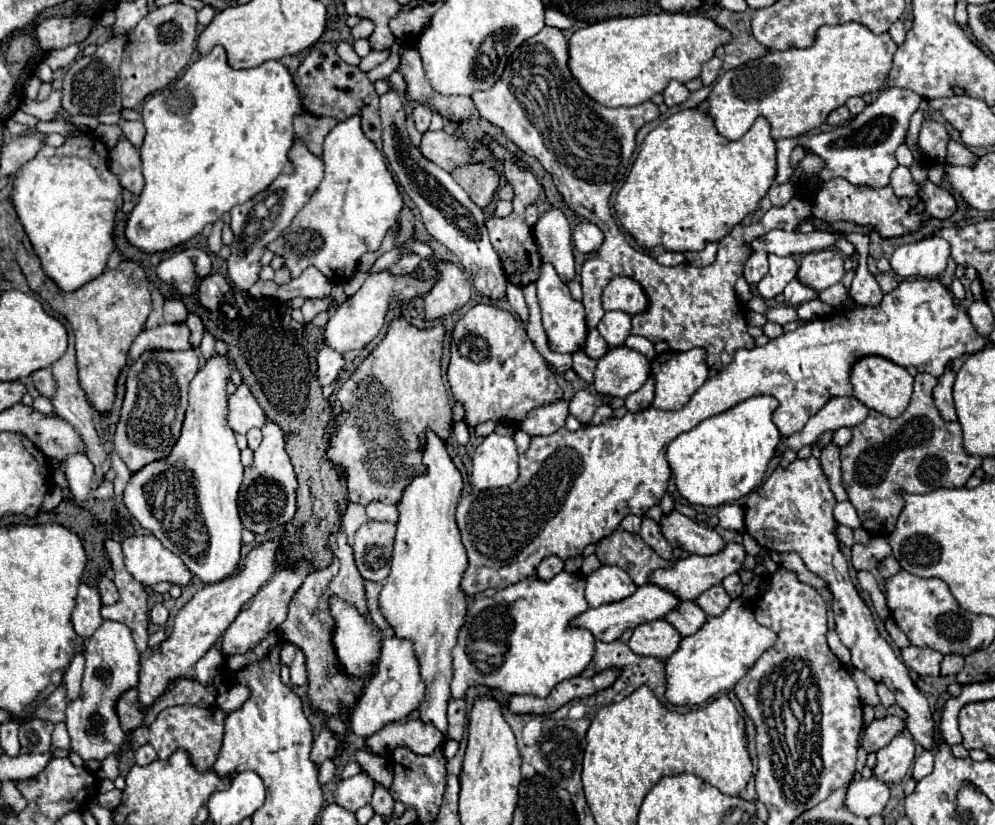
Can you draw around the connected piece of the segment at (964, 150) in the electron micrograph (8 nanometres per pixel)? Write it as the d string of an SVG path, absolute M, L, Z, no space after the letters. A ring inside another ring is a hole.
M949 142L949 148L947 148L947 162L949 164L959 164L959 166L969 166L973 168L977 164L977 156L961 142Z

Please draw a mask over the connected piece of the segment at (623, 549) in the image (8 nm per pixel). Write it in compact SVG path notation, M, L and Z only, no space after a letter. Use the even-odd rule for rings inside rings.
M615 530L595 544L595 554L601 564L615 564L623 568L637 586L647 584L649 574L657 568L669 568L673 562L659 558L639 534Z

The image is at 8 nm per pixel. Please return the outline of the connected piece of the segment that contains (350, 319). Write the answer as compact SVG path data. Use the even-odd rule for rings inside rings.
M423 260L423 264L419 266L419 272L415 276L393 276L389 272L371 274L351 298L347 298L337 310L331 312L331 318L325 324L323 342L339 354L345 354L351 350L361 350L379 334L381 326L385 324L385 314L389 312L389 308L393 308L397 302L411 302L417 296L425 296L425 292L433 284L433 276L435 276L435 272L431 268L431 260Z

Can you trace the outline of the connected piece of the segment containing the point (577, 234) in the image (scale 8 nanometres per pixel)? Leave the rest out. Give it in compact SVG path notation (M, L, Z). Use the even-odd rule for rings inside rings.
M583 222L573 230L573 246L583 252L583 254L591 254L597 252L599 246L603 244L603 234L601 230L591 224L591 222Z

